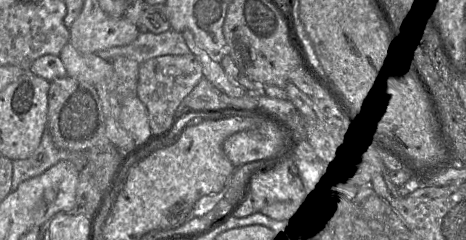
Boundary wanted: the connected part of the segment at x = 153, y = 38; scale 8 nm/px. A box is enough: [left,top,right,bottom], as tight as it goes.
[96,29,191,64]

